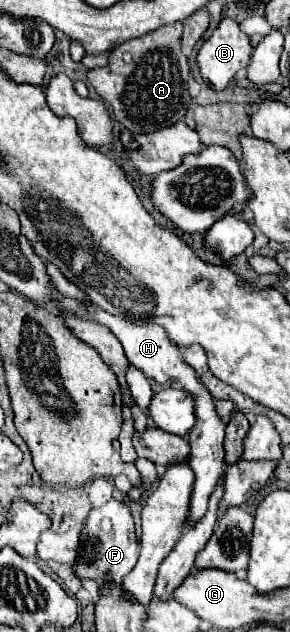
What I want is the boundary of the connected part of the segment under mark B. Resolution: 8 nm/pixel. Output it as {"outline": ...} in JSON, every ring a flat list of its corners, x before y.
{"outline":[[225,17,199,49,197,65,203,81,209,81,213,89,223,91,235,73,241,67,247,67,251,53,251,41,241,31,239,23]]}

